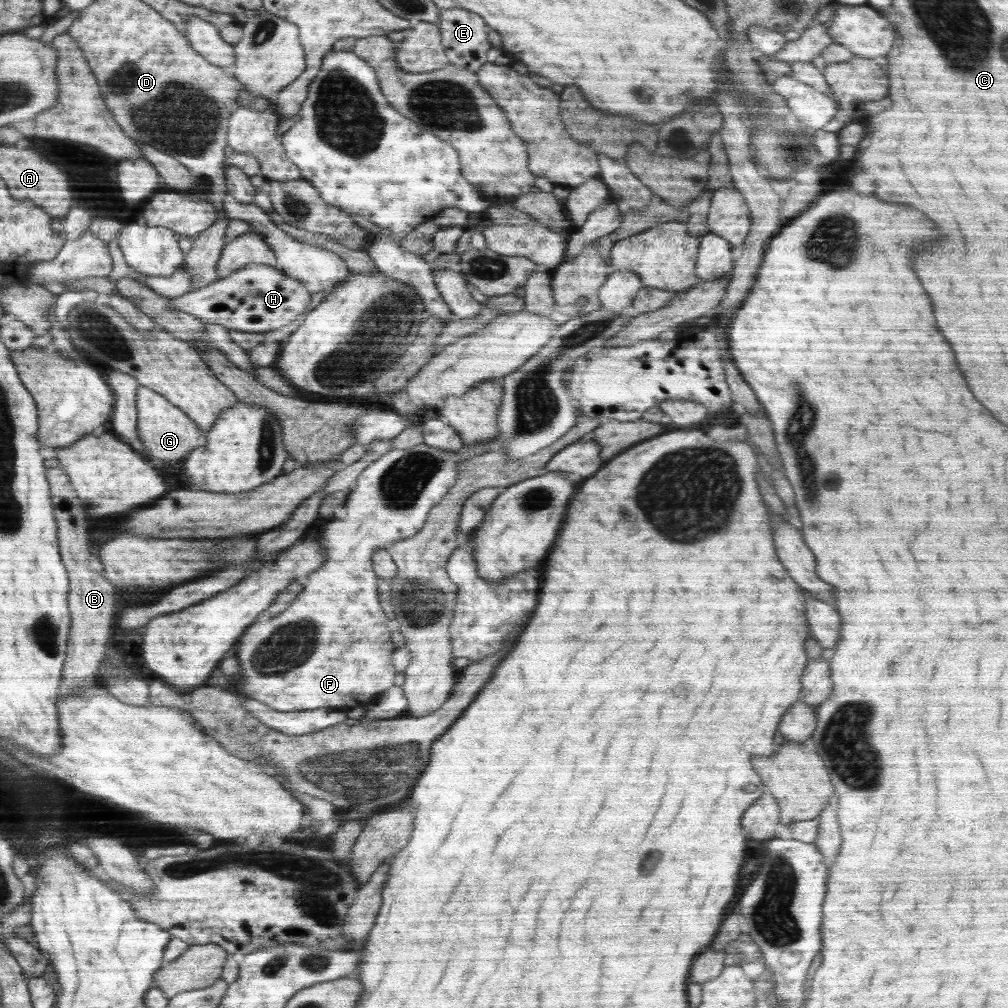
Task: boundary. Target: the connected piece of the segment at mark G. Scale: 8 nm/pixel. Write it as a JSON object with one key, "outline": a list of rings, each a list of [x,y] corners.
{"outline":[[[139,385],[137,390],[137,423],[136,423],[136,434],[138,434],[138,440],[142,442],[142,448],[144,448],[143,454],[146,454],[155,462],[161,464],[181,463],[194,448],[202,448],[207,442],[207,433],[202,432],[196,422],[184,414],[182,410],[174,407],[164,396],[154,392],[154,389],[146,388],[145,386]]]}

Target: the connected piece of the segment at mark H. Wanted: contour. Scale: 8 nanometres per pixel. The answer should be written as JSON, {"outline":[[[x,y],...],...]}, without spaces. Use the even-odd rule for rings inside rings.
{"outline":[[[249,265],[244,269],[238,270],[234,275],[224,279],[218,279],[217,282],[210,284],[208,287],[200,288],[195,292],[188,292],[176,299],[170,299],[168,307],[178,312],[192,314],[195,318],[207,324],[214,324],[225,327],[230,330],[240,330],[241,332],[268,332],[282,328],[290,322],[294,322],[300,314],[309,312],[306,307],[310,304],[311,296],[305,290],[301,280],[284,275],[278,268],[267,265]]]}

